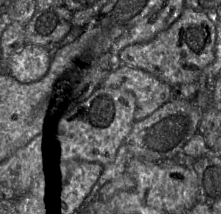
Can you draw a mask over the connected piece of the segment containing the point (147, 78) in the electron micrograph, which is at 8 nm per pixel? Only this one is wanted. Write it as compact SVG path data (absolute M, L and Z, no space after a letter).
M121 65L102 83L103 87L115 87L131 92L136 99L134 120L141 121L171 100L173 87L147 71Z

